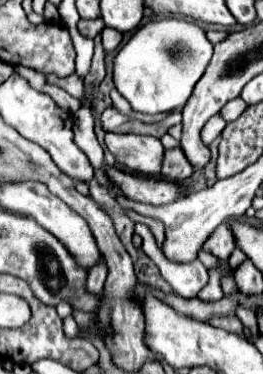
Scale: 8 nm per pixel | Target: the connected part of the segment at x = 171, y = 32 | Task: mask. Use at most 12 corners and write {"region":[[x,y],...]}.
{"region":[[177,17],[117,49],[115,89],[137,113],[183,109],[213,43]]}

